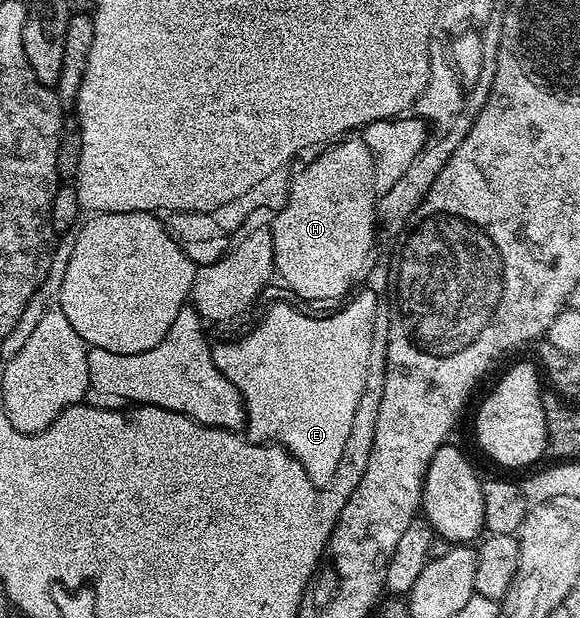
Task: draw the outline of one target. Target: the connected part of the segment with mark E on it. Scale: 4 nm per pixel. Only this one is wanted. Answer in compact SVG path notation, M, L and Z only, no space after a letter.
M356 293L340 314L327 314L324 318L310 318L294 310L294 305L276 301L244 338L236 342L216 341L211 348L217 368L243 398L243 407L247 409L246 441L284 447L301 464L301 468L305 468L309 480L318 490L326 490L335 484L335 473L357 416L357 404L361 404L361 396L365 392L365 376L371 363L370 348L375 335L377 300L375 294L364 293Z

